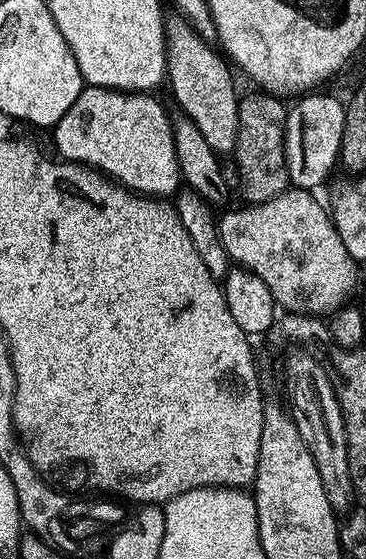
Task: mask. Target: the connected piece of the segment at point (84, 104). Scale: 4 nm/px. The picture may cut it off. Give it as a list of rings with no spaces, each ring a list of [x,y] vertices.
[[[85,85],[78,100],[70,104],[70,112],[56,122],[55,153],[69,162],[83,162],[137,194],[175,195],[180,169],[176,163],[170,117],[159,100],[151,97],[154,96],[148,92],[107,90],[105,86]]]

